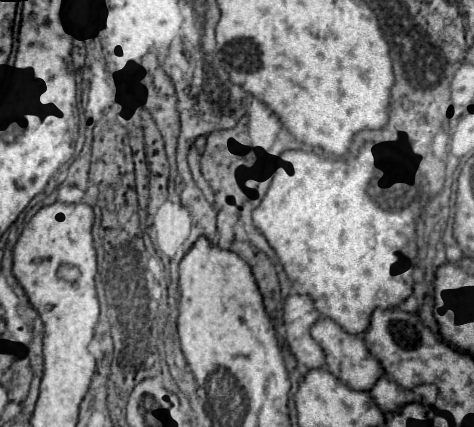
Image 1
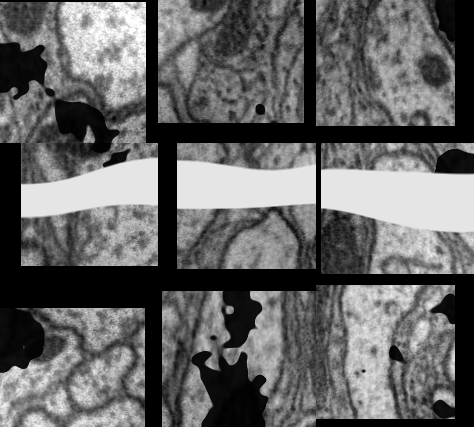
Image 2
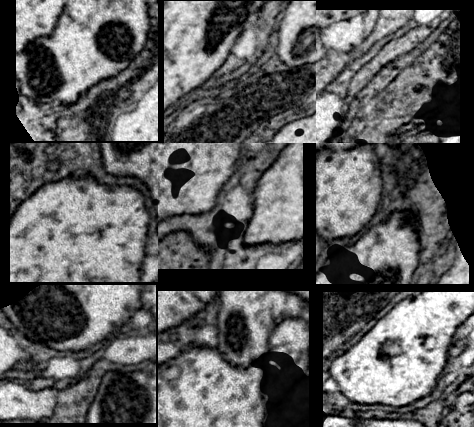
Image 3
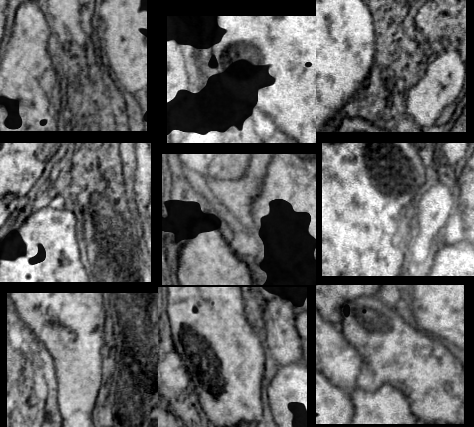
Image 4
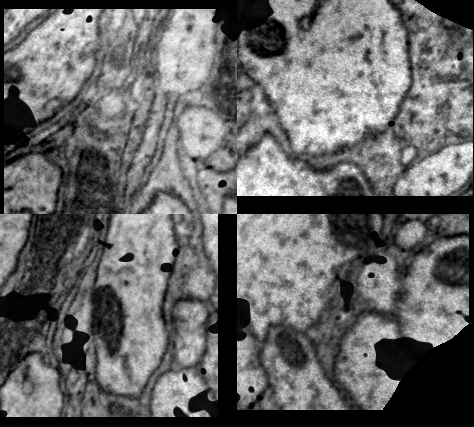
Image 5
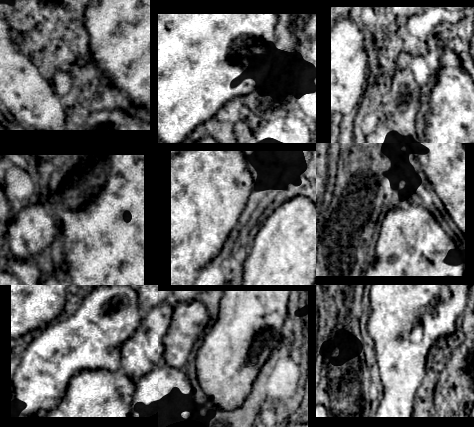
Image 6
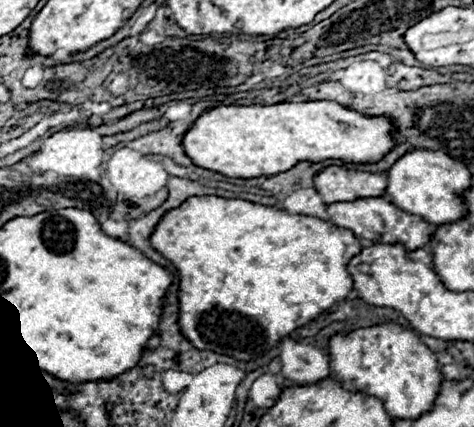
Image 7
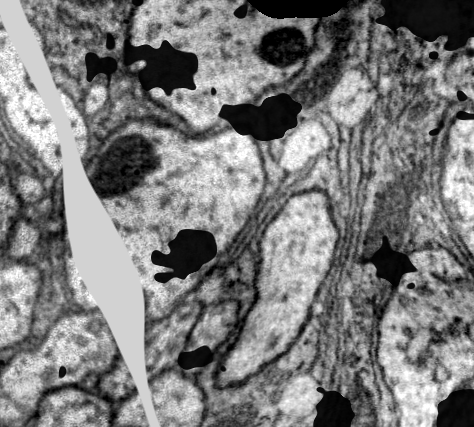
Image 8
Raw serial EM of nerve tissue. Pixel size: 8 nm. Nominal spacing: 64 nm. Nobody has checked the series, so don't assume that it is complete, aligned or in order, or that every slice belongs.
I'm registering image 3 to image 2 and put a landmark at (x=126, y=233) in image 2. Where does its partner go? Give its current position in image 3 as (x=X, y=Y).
(x=195, y=405)

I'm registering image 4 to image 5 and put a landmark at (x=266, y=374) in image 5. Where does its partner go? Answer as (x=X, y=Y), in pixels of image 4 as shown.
(x=352, y=347)

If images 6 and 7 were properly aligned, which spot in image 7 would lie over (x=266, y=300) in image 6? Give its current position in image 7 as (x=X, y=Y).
(x=294, y=123)

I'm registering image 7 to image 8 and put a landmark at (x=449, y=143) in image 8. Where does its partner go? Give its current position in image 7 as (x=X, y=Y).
(x=73, y=40)

